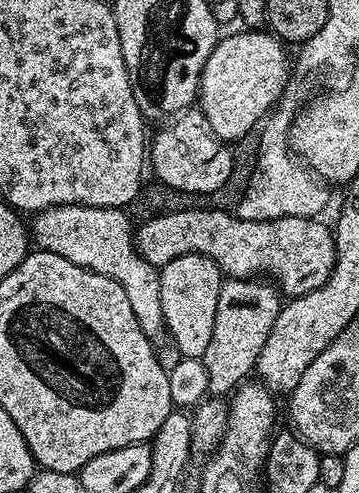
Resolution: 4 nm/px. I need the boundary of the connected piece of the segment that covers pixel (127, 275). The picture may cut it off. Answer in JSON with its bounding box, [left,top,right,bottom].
[31,205,166,343]

